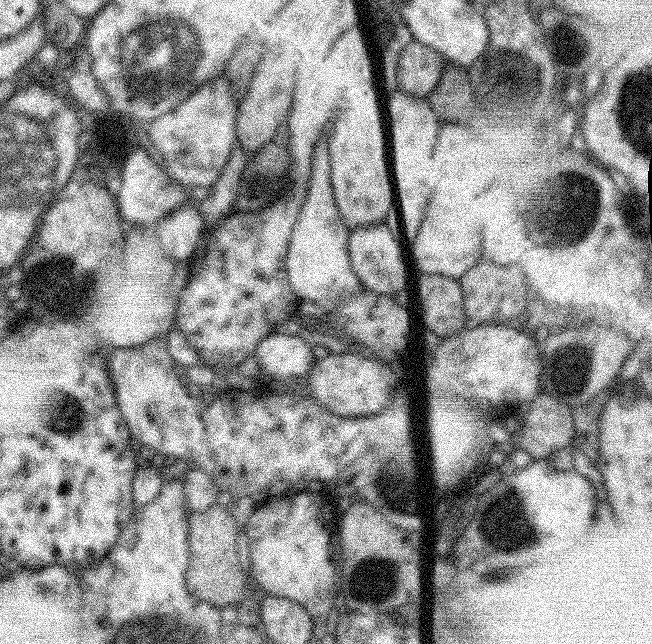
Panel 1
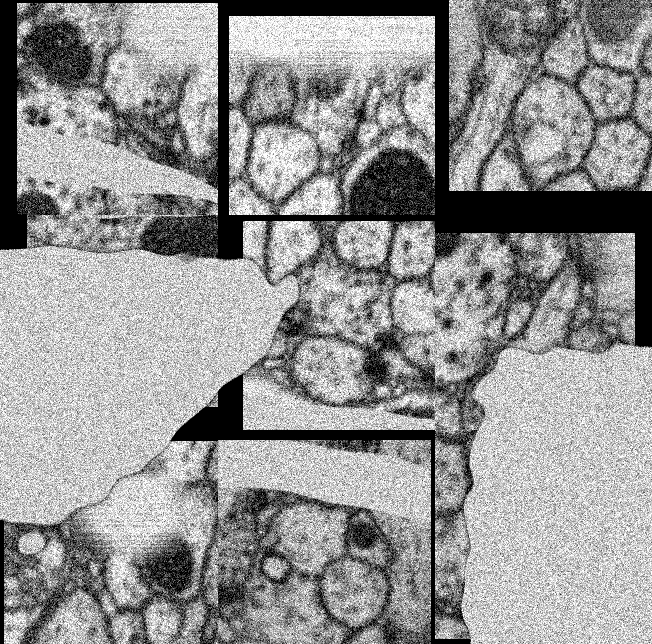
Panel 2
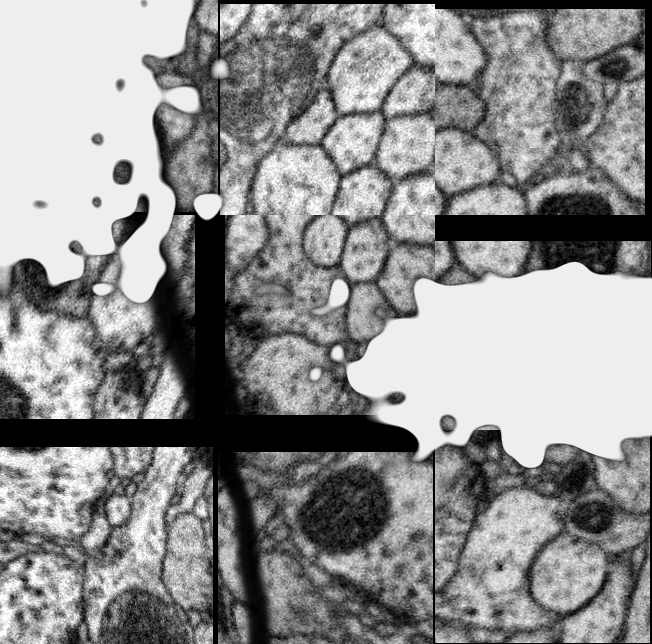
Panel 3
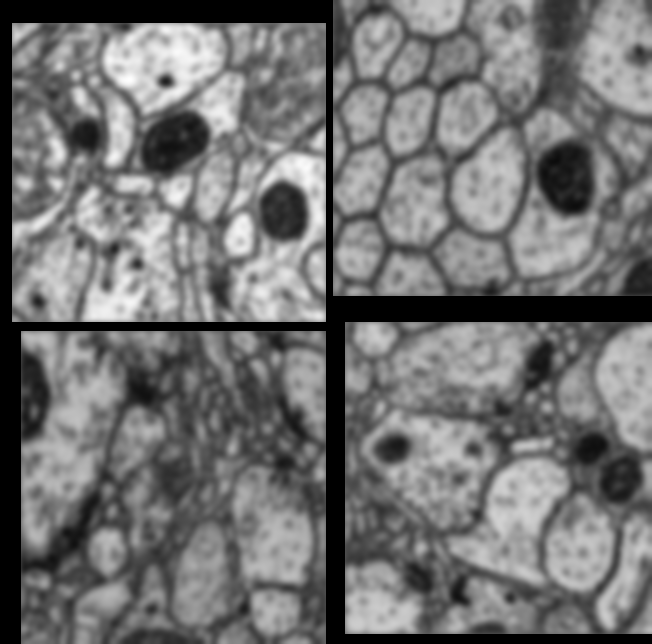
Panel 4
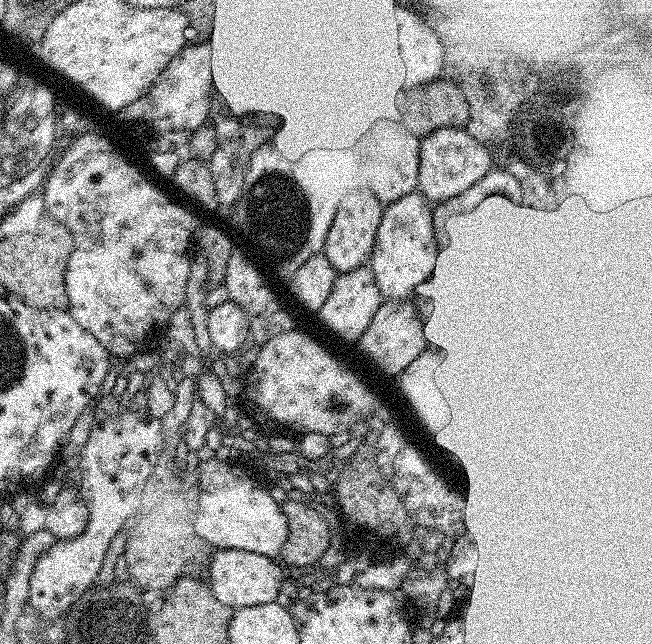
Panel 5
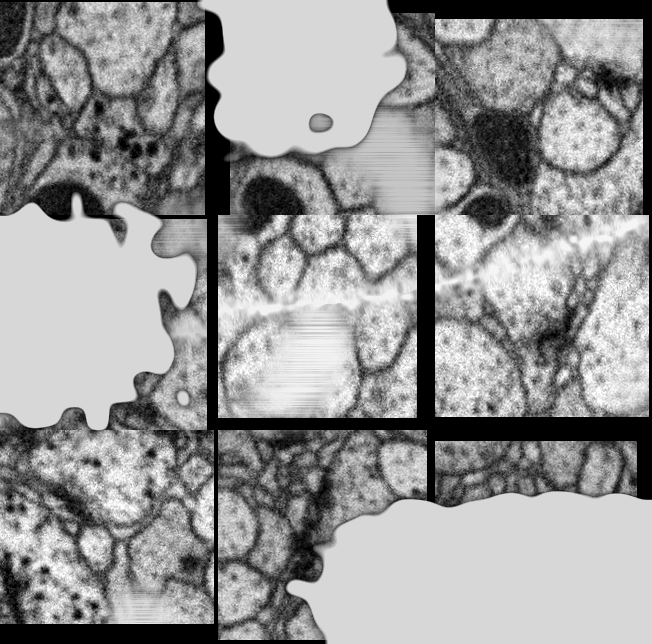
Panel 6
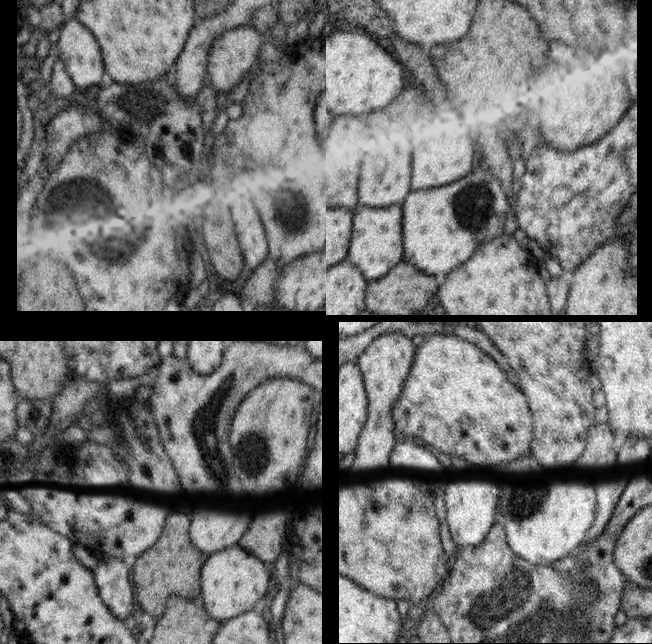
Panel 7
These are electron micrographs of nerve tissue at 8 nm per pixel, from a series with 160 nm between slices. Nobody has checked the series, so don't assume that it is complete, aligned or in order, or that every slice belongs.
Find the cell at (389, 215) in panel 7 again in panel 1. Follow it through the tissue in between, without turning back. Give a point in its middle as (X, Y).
(450, 241)

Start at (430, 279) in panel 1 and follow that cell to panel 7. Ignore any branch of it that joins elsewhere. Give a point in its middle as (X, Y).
(378, 515)

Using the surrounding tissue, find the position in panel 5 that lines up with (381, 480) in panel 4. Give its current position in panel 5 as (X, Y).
(382, 495)

